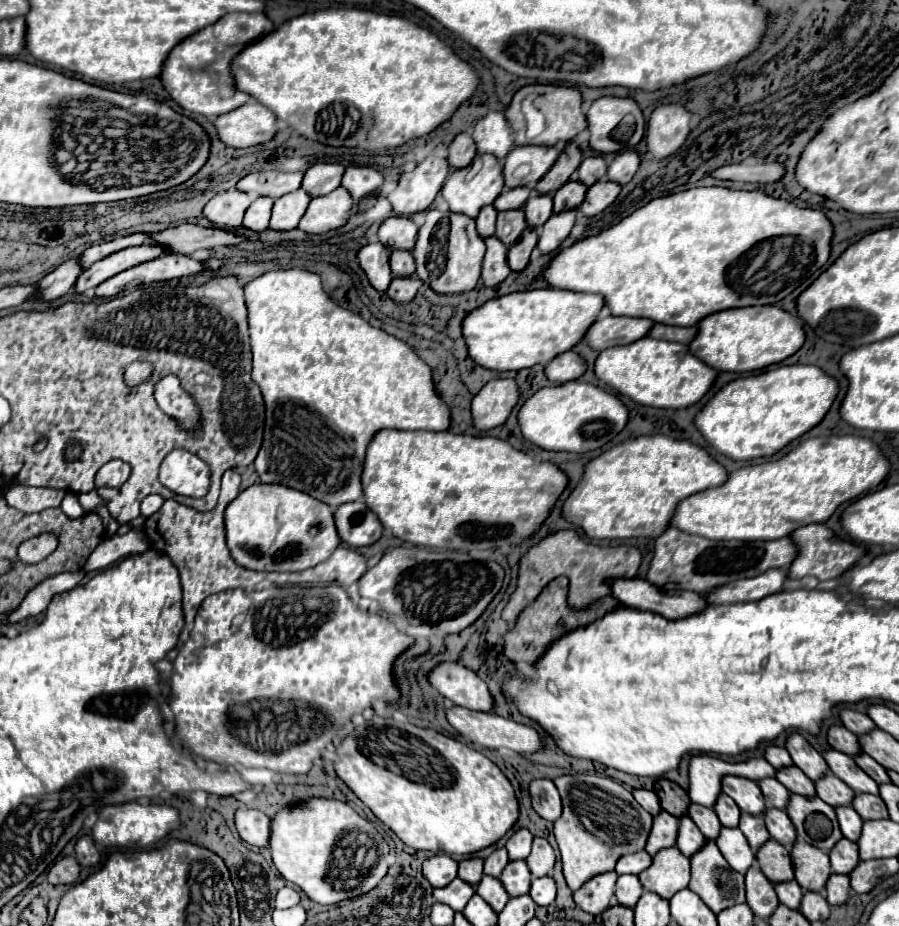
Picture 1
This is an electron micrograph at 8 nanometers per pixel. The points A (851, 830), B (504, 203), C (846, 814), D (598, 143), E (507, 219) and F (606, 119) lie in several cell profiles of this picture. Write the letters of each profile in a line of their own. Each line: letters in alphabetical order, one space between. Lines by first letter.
A C
B
D F
E

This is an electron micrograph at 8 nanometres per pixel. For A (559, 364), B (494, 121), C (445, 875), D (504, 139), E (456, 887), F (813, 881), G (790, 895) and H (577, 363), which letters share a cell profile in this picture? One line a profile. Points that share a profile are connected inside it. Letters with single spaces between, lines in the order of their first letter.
A H
B D
C
E
F
G

